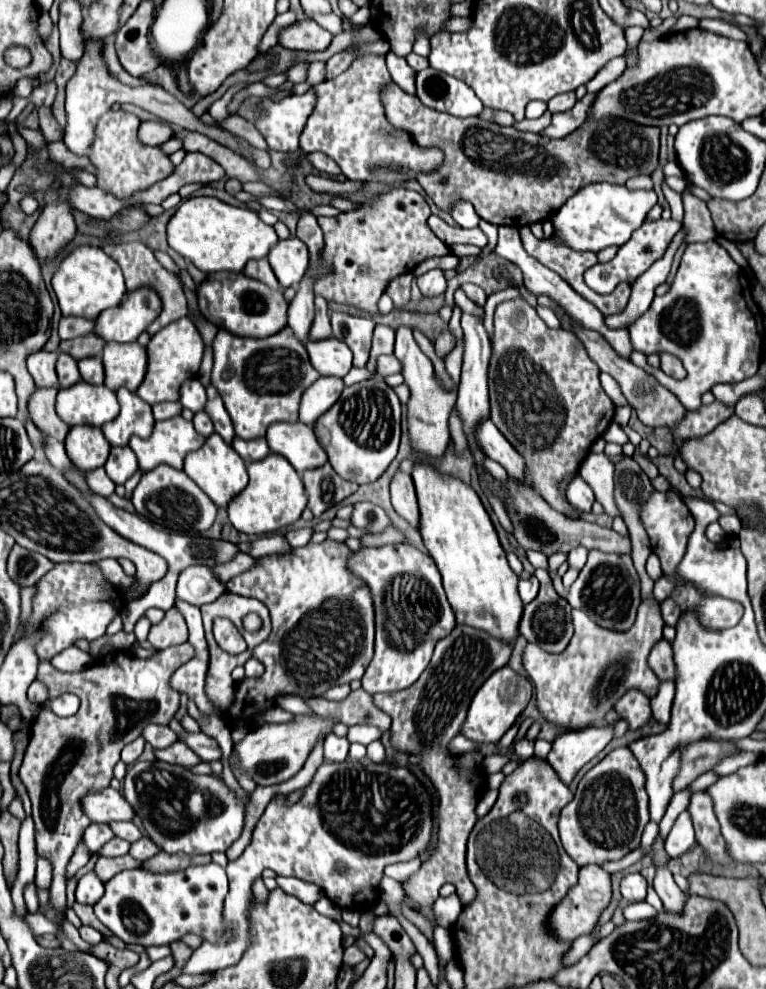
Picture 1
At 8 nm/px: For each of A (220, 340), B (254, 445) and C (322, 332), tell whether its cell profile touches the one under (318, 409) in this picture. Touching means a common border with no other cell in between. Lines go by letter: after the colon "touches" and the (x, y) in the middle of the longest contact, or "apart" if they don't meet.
A: touches (301, 397)
B: apart
C: apart

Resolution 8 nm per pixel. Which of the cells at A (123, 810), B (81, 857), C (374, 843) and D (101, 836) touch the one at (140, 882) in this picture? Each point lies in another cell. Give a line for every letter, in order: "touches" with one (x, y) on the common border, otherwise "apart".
A: apart
B: apart
C: touches (223, 906)
D: apart

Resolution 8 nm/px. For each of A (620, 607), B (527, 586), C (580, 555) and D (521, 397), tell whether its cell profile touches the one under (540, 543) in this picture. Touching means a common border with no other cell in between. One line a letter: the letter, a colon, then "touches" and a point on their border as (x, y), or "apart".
A: touches (609, 552)
B: apart
C: touches (579, 545)
D: touches (546, 501)

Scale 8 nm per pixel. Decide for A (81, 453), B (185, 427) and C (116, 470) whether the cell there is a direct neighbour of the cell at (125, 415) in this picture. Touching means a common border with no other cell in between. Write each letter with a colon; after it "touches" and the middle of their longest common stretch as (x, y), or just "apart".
A: touches (105, 437)
B: touches (140, 436)
C: touches (119, 446)

